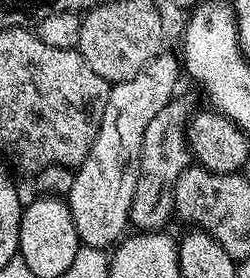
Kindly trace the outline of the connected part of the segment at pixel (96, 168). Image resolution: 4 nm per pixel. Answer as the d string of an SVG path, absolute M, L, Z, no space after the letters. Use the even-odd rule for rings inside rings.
M160 52L141 72L133 75L133 79L112 84L97 139L93 139L89 155L75 169L73 191L69 191L65 200L73 215L73 227L77 227L77 235L83 245L106 250L107 245L114 246L128 232L145 127L149 127L153 115L157 115L157 111L176 96L175 84L179 81L179 73L181 77L180 58L167 52Z

